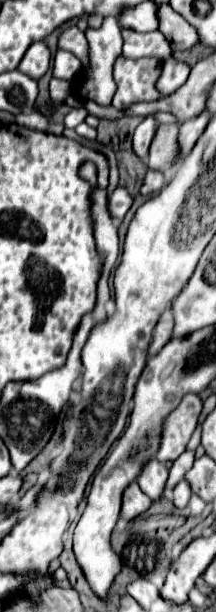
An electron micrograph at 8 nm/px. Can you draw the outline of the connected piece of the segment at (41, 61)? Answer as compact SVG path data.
M38 41L30 45L30 49L26 51L24 59L18 65L18 71L38 81L48 71L48 67L50 67L50 51L44 41Z

